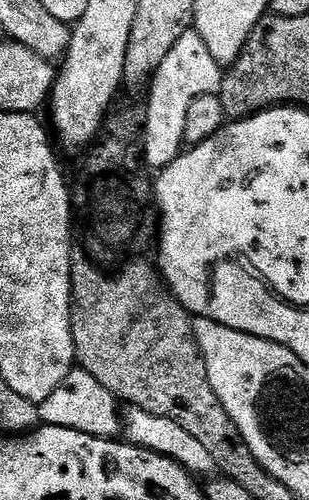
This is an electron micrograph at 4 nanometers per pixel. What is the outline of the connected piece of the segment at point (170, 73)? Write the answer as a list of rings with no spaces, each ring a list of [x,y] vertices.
[[[194,29],[187,31],[185,37],[169,49],[169,57],[161,61],[149,84],[151,100],[145,103],[143,153],[148,168],[162,169],[179,158],[185,147],[185,113],[189,113],[189,105],[193,105],[193,101],[202,95],[218,95],[224,74],[224,68],[213,61],[205,41],[201,41]]]

